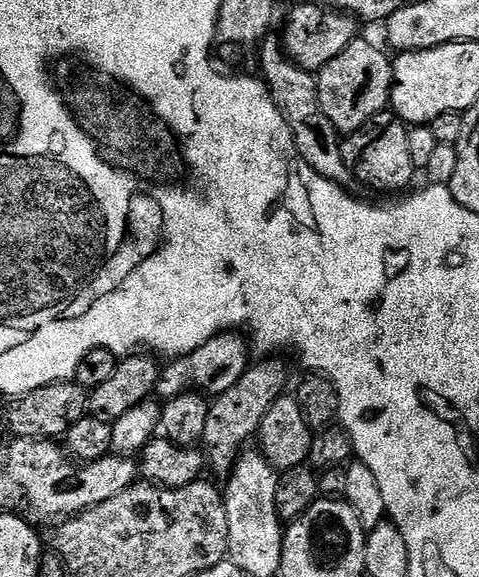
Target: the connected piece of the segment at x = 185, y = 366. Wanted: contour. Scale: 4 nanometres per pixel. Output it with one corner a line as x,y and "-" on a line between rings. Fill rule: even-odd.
228,330
219,332
205,346
197,346
187,356
172,359
162,365
159,380
155,384
155,392
163,395
162,399
168,401
183,392
194,390
208,398
225,394
232,386
237,386
241,378
247,373
253,360
253,352
249,347
249,340
242,331

